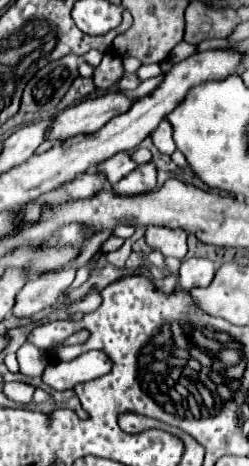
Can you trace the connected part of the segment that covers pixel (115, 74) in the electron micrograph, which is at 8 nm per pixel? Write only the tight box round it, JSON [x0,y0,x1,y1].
[95,52,123,90]

